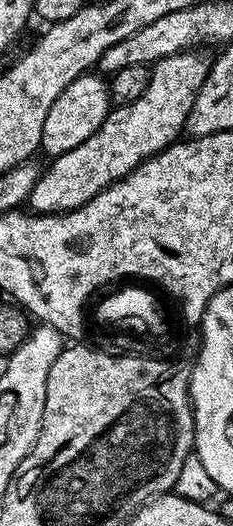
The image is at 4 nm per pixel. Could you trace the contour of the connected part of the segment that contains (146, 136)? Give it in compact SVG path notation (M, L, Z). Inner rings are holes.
M197 50L192 51L182 51L178 55L173 55L172 57L164 57L161 61L150 67L150 80L148 81L148 89L144 89L144 97L140 97L140 101L132 101L132 105L124 105L123 107L114 107L110 114L106 116L104 125L100 125L100 129L96 129L96 133L92 133L92 137L88 137L88 141L84 141L84 145L76 145L76 149L68 149L68 153L63 155L53 156L49 160L50 168L43 170L38 176L36 185L32 189L30 198L28 200L28 207L31 212L40 215L60 215L63 211L71 211L76 209L80 205L84 205L88 201L92 201L92 197L96 197L96 193L100 193L108 185L112 185L118 179L124 178L125 175L130 174L132 169L136 169L142 164L146 159L151 159L156 153L160 153L169 147L170 144L179 142L180 136L183 134L186 122L188 121L188 113L192 113L192 101L196 101L196 93L200 93L200 85L204 85L204 81L208 77L210 72L211 60L209 58L205 59L202 53Z

